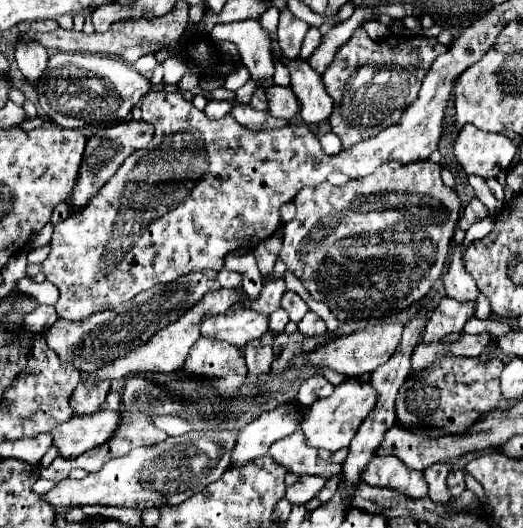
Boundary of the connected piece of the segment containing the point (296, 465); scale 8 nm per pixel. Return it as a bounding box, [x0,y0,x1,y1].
[269,427,327,475]

